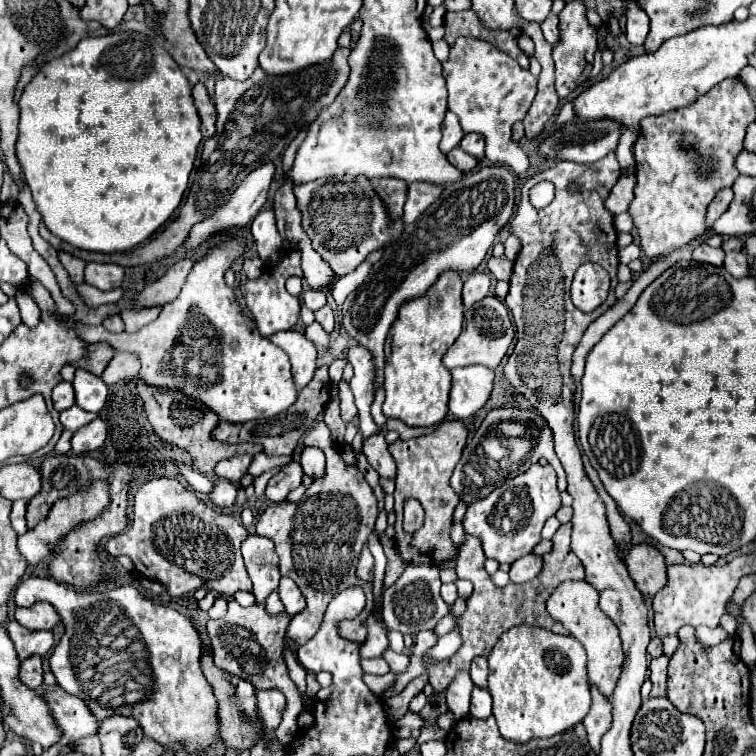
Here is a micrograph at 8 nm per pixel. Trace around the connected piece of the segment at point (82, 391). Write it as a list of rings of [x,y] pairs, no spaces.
[[[77,367],[75,379],[73,379],[73,389],[75,389],[75,403],[91,413],[99,413],[107,401],[107,385],[101,381],[101,377]]]

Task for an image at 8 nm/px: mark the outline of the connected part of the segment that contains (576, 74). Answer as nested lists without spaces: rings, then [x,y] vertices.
[[[569,1],[565,9],[559,13],[559,31],[561,41],[557,47],[553,47],[553,61],[555,61],[555,89],[561,99],[569,97],[571,91],[577,85],[583,85],[589,79],[591,67],[593,67],[593,55],[597,49],[595,41],[595,29],[589,25],[585,17],[585,5],[583,1]]]

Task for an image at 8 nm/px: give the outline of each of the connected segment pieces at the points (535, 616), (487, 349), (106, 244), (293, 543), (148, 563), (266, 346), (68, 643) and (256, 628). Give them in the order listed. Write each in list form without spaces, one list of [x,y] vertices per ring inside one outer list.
[[[571,523],[561,525],[557,529],[557,533],[553,535],[553,549],[547,555],[543,555],[543,571],[533,581],[527,581],[527,583],[521,583],[521,585],[509,583],[503,589],[495,587],[489,573],[485,571],[485,553],[481,553],[481,541],[477,541],[477,537],[469,537],[467,533],[465,533],[465,541],[459,545],[459,557],[457,557],[455,571],[457,571],[459,579],[467,579],[475,585],[473,595],[467,599],[467,609],[459,619],[459,633],[461,633],[461,639],[463,639],[461,649],[451,659],[433,661],[429,667],[425,667],[423,657],[437,643],[437,635],[435,635],[435,631],[419,633],[411,648],[411,658],[407,671],[396,676],[393,687],[379,697],[381,703],[398,695],[410,681],[423,673],[429,675],[429,681],[431,681],[435,693],[445,691],[447,685],[451,683],[453,675],[459,669],[469,671],[469,665],[471,665],[473,657],[479,657],[479,655],[487,657],[487,653],[493,649],[493,645],[501,637],[501,633],[505,633],[507,629],[511,629],[515,625],[523,625],[523,623],[525,625],[537,625],[537,627],[551,629],[553,633],[569,635],[567,629],[547,613],[545,601],[549,599],[553,589],[559,587],[565,579],[577,579],[577,581],[585,579],[585,569],[583,569],[581,561],[575,557],[575,553],[571,551]]]
[[[489,295],[481,301],[477,301],[471,309],[467,309],[463,331],[457,337],[457,341],[449,347],[449,351],[445,353],[443,363],[447,369],[477,365],[477,363],[481,363],[489,369],[495,369],[501,363],[501,359],[505,357],[509,345],[513,343],[513,337],[515,337],[515,331],[513,331],[505,303],[501,299],[497,299],[495,295]]]
[[[109,33],[103,37],[87,37],[73,51],[51,59],[45,63],[37,75],[25,85],[23,95],[19,99],[19,139],[17,139],[17,159],[21,163],[25,181],[31,189],[31,195],[37,203],[37,209],[43,215],[43,223],[47,229],[59,239],[87,251],[101,253],[117,253],[127,251],[147,237],[151,237],[177,209],[183,199],[183,193],[189,185],[189,175],[197,157],[197,147],[201,143],[199,131],[199,115],[191,95],[191,83],[181,71],[181,67],[171,59],[171,55],[163,49],[163,45],[147,35],[131,35],[131,33]]]
[[[317,423],[303,439],[305,445],[319,447],[327,457],[327,473],[323,479],[315,479],[311,487],[305,491],[301,501],[283,501],[277,505],[269,505],[257,521],[257,533],[273,539],[279,555],[281,575],[323,575],[323,579],[347,579],[347,583],[357,583],[363,587],[367,595],[367,605],[359,617],[351,621],[343,621],[341,633],[347,641],[363,643],[367,639],[365,621],[371,615],[373,595],[371,583],[359,581],[355,577],[355,567],[359,561],[361,547],[367,543],[367,535],[375,527],[377,519],[377,499],[373,489],[365,481],[363,473],[357,467],[349,467],[343,463],[337,451],[337,443],[329,437],[327,425]]]
[[[153,479],[139,487],[133,499],[133,519],[129,529],[125,529],[121,535],[111,537],[105,543],[105,551],[113,557],[127,555],[131,557],[135,571],[151,581],[161,581],[167,587],[167,593],[171,597],[179,597],[185,593],[193,593],[195,589],[213,589],[225,597],[233,597],[237,591],[249,591],[253,589],[247,569],[243,565],[241,557],[241,543],[249,537],[247,529],[237,523],[235,517],[225,515],[211,505],[205,505],[205,501],[197,499],[195,493],[191,493],[187,487],[183,487],[177,479]]]
[[[225,239],[217,243],[209,253],[197,261],[187,275],[187,281],[179,293],[177,299],[167,303],[159,317],[151,323],[147,323],[137,333],[109,333],[103,329],[103,325],[85,325],[77,323],[65,317],[57,317],[61,323],[65,321],[65,327],[73,329],[79,337],[83,337],[87,343],[99,343],[105,341],[117,351],[135,353],[141,361],[141,369],[137,373],[137,381],[145,381],[145,385],[157,385],[159,389],[173,389],[183,393],[185,397],[193,397],[195,401],[201,401],[207,409],[213,409],[213,413],[219,415],[219,419],[229,423],[243,425],[245,421],[257,421],[257,419],[269,419],[277,413],[285,411],[289,405],[297,399],[297,387],[291,379],[291,365],[283,349],[273,345],[269,339],[261,337],[257,333],[257,325],[253,325],[253,319],[245,315],[241,309],[235,291],[225,285],[223,273],[231,267],[231,263],[237,259],[237,255],[243,251],[245,241],[239,239]]]
[[[49,577],[23,579],[15,589],[15,603],[29,607],[37,601],[51,603],[65,625],[65,633],[49,657],[57,685],[69,695],[81,697],[97,721],[113,715],[125,715],[133,717],[141,725],[143,733],[157,743],[165,745],[181,741],[189,751],[213,745],[217,739],[217,701],[199,667],[201,639],[185,615],[173,607],[145,599],[135,587],[115,587],[103,593],[79,593]]]
[[[229,599],[229,609],[227,615],[223,619],[217,621],[209,621],[207,623],[207,635],[211,639],[211,649],[213,649],[213,661],[219,669],[229,671],[233,675],[245,677],[247,681],[251,681],[253,685],[257,685],[257,689],[281,689],[285,693],[285,697],[293,703],[287,703],[287,709],[283,713],[283,721],[277,727],[275,735],[281,741],[281,745],[285,749],[289,749],[289,745],[293,743],[297,731],[299,731],[299,715],[303,711],[303,703],[301,703],[301,695],[295,689],[293,681],[289,679],[287,673],[287,665],[283,661],[281,649],[283,649],[283,637],[285,637],[285,629],[289,625],[289,615],[281,613],[277,617],[267,615],[265,605],[251,605],[251,607],[241,607],[235,599]]]

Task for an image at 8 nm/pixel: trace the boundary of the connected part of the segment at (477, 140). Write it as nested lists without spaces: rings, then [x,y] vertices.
[[[467,133],[467,135],[463,137],[463,141],[459,143],[459,147],[461,147],[465,153],[477,157],[479,161],[485,157],[485,153],[483,153],[485,141],[483,141],[483,137],[481,137],[479,133]]]

